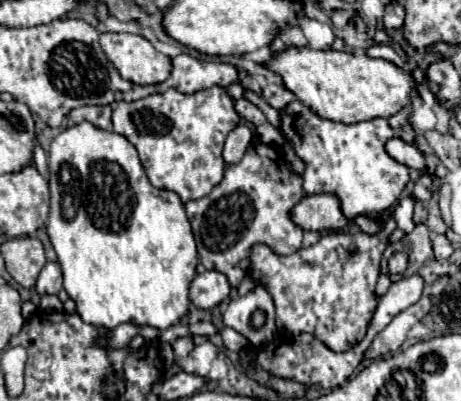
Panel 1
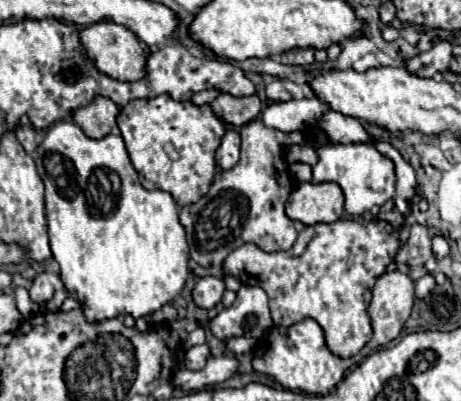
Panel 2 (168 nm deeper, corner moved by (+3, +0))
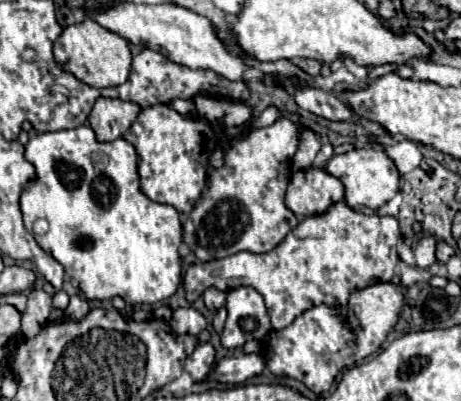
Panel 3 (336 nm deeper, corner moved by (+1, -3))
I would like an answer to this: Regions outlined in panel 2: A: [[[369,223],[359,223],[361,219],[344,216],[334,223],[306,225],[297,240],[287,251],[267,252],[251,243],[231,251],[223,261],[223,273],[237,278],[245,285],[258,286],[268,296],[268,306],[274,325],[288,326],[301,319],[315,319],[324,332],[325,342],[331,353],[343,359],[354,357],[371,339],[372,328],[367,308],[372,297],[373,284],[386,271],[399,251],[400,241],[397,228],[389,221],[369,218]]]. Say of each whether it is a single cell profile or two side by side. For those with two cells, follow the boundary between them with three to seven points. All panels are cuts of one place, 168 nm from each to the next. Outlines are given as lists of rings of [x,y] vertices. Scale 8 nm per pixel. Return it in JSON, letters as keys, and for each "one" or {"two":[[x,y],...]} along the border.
{"A":"one"}

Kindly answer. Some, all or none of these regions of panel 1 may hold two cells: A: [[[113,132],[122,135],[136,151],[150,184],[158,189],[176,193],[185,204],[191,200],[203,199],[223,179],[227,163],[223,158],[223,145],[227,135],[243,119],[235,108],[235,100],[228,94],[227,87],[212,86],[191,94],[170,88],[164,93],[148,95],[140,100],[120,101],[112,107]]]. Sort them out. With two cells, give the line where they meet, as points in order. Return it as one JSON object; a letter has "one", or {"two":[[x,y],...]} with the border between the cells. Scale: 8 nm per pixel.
{"A":"one"}

